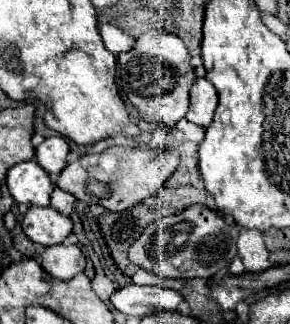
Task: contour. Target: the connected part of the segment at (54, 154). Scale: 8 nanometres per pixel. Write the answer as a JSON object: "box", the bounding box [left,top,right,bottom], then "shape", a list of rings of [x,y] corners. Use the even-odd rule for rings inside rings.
{"box":[37,135,69,175],"shape":[[[61,135],[47,137],[39,147],[37,147],[37,163],[47,171],[59,175],[65,165],[67,165],[67,153],[69,153],[69,143]]]}

